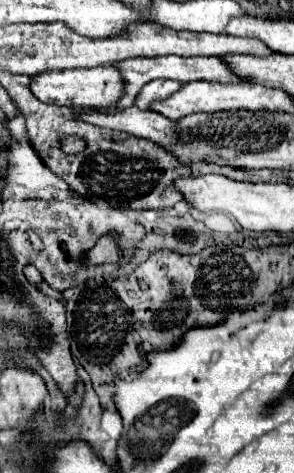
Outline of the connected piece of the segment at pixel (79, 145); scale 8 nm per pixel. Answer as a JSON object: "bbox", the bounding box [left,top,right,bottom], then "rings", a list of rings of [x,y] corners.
{"bbox":[62,136,84,154],"rings":[[[68,136],[62,140],[62,150],[68,154],[76,154],[76,152],[84,150],[84,142],[78,136]]]}

